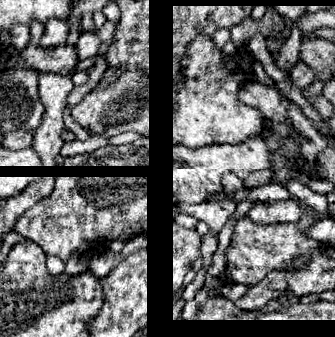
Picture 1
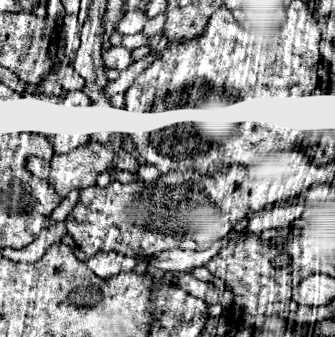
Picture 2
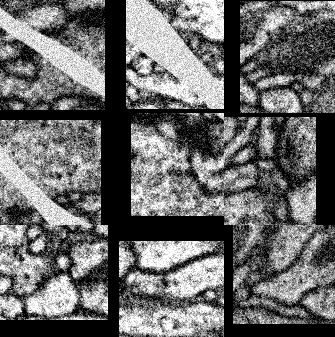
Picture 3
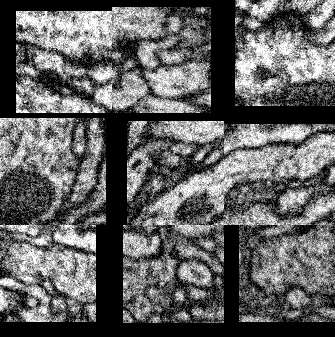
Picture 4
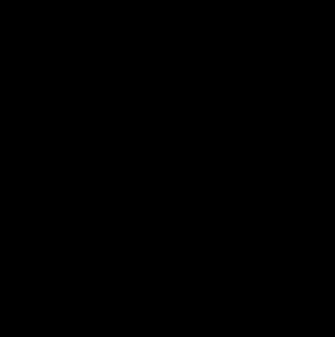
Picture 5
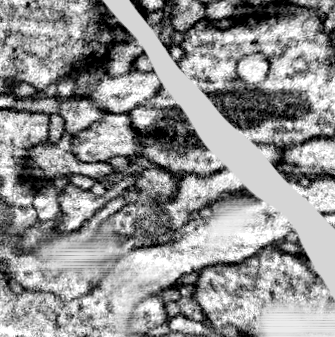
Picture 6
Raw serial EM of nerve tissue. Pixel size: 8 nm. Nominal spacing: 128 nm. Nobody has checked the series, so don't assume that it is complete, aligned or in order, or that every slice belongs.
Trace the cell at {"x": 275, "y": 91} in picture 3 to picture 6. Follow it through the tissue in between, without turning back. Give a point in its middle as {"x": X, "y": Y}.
{"x": 148, "y": 315}

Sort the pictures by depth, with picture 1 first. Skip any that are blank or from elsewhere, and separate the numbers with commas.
1, 2, 6, 4, 3

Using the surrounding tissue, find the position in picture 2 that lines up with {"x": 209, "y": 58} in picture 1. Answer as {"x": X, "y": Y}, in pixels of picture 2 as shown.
{"x": 231, "y": 48}

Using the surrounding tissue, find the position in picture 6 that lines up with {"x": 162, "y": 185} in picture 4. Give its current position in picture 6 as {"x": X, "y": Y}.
{"x": 116, "y": 195}

